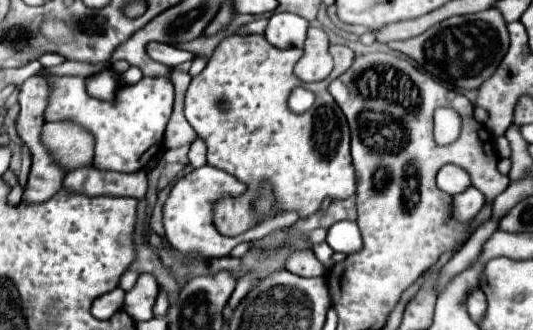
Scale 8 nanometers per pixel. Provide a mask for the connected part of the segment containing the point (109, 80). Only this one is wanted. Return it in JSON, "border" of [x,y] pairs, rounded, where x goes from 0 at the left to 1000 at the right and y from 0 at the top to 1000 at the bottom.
{"border":[[[193,212],[193,218],[163,236],[163,255],[171,255],[167,285],[178,291],[178,297],[208,303],[212,279],[220,267],[220,248],[223,248],[223,230],[212,212]]]}

